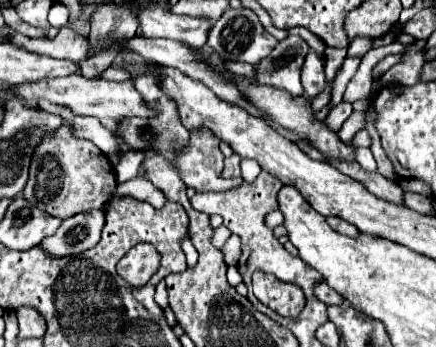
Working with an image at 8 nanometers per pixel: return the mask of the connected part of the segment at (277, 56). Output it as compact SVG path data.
M289 35L267 55L267 59L255 65L255 83L289 91L295 97L303 95L299 75L307 53L309 45L301 37Z

